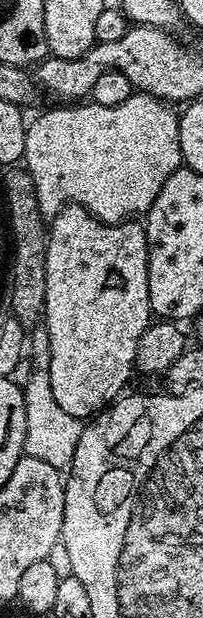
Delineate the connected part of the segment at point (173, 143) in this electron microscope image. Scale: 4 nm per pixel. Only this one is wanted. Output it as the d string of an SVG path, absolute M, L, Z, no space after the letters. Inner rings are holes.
M135 92L130 98L123 100L123 104L115 104L114 106L81 105L85 104L58 105L61 106L58 110L49 110L46 114L39 115L34 122L32 119L25 127L25 156L23 165L28 170L29 175L35 180L35 192L37 193L41 213L46 216L52 216L58 214L64 206L72 204L88 210L100 222L110 224L114 222L128 222L136 219L138 216L148 214L151 204L155 204L155 196L159 196L159 188L163 188L163 184L167 184L167 176L171 176L171 172L178 170L183 162L181 145L179 144L179 128L177 127L178 115L176 113L172 114L169 111L172 109L162 99L140 92Z

